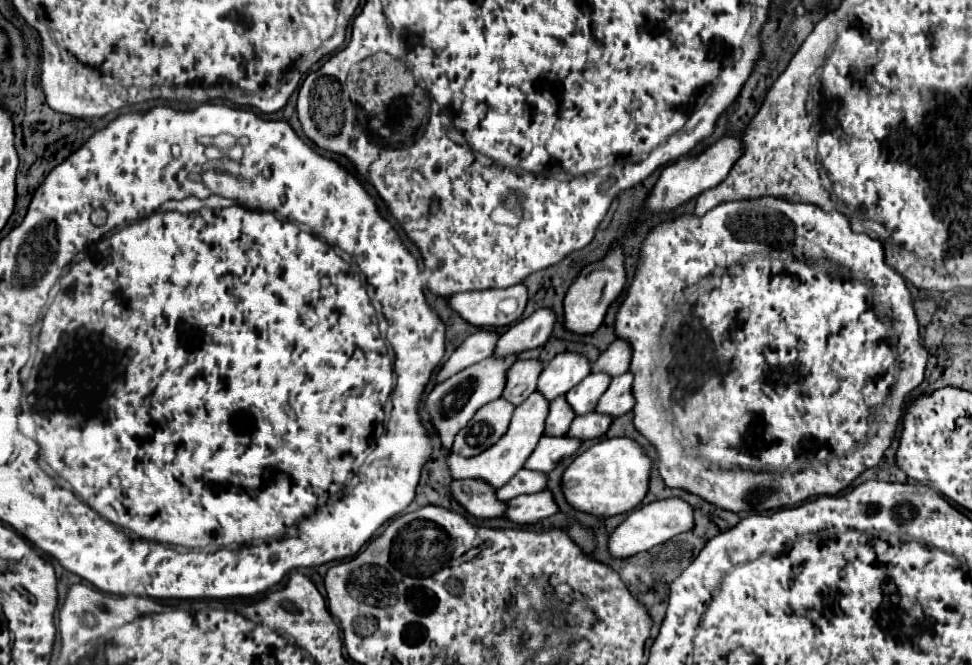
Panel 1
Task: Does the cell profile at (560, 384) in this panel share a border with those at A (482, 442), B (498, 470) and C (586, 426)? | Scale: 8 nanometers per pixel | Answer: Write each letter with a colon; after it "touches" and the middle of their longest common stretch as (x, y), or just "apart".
A: apart
B: touches (542, 395)
C: apart

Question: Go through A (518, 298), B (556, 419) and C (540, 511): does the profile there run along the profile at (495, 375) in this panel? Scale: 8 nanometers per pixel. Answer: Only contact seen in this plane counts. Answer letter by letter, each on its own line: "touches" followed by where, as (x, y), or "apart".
A: apart
B: apart
C: apart

